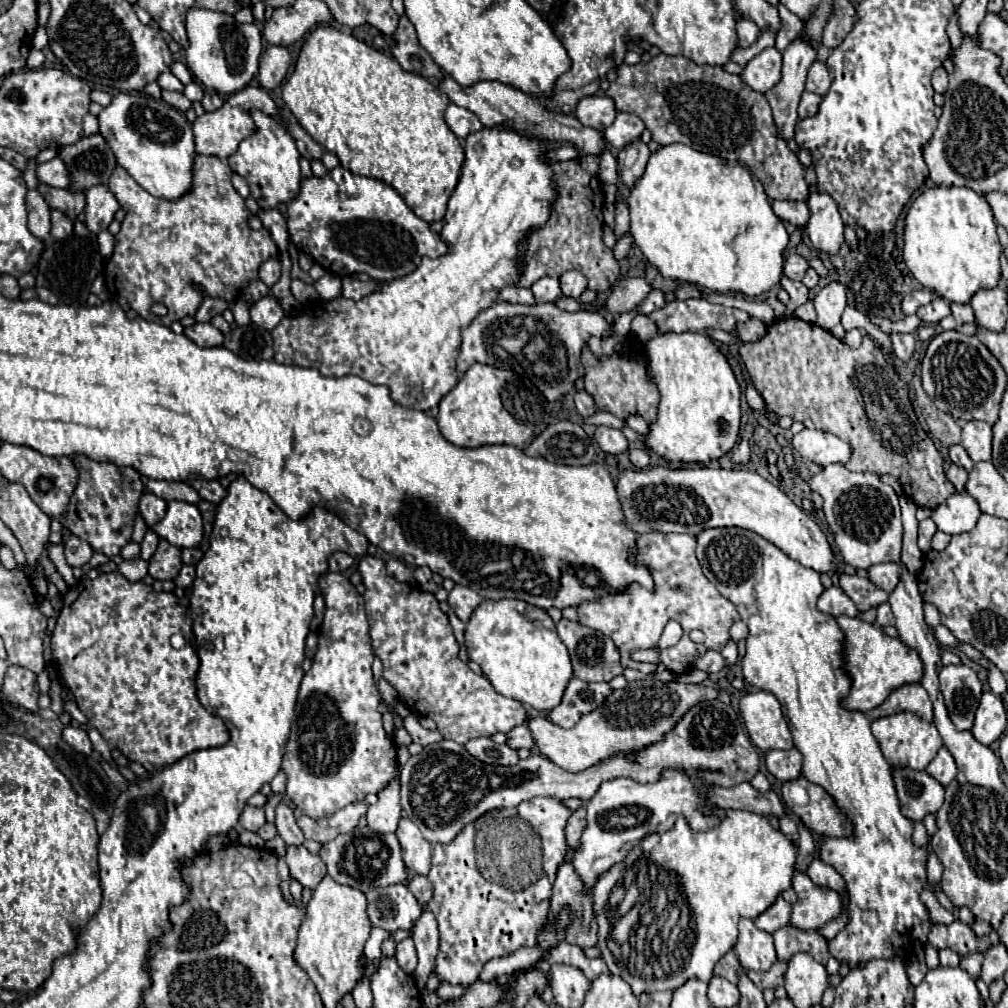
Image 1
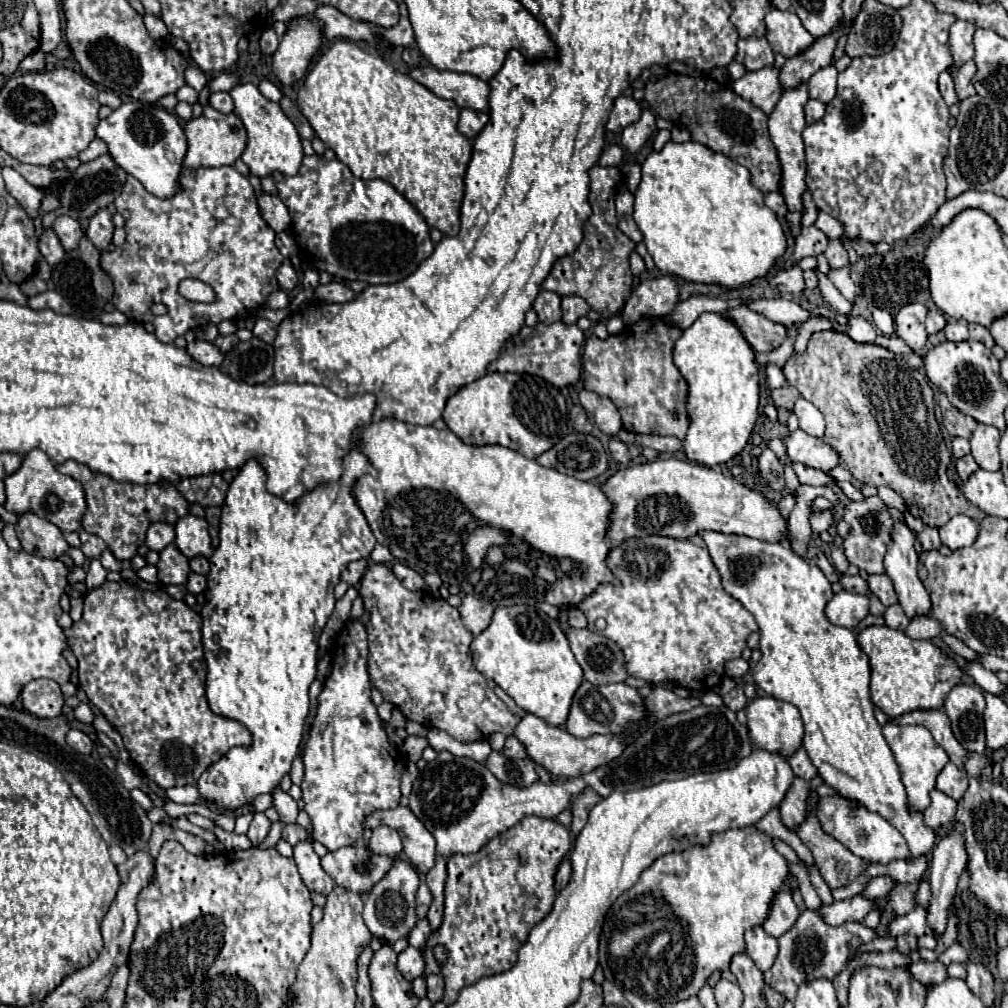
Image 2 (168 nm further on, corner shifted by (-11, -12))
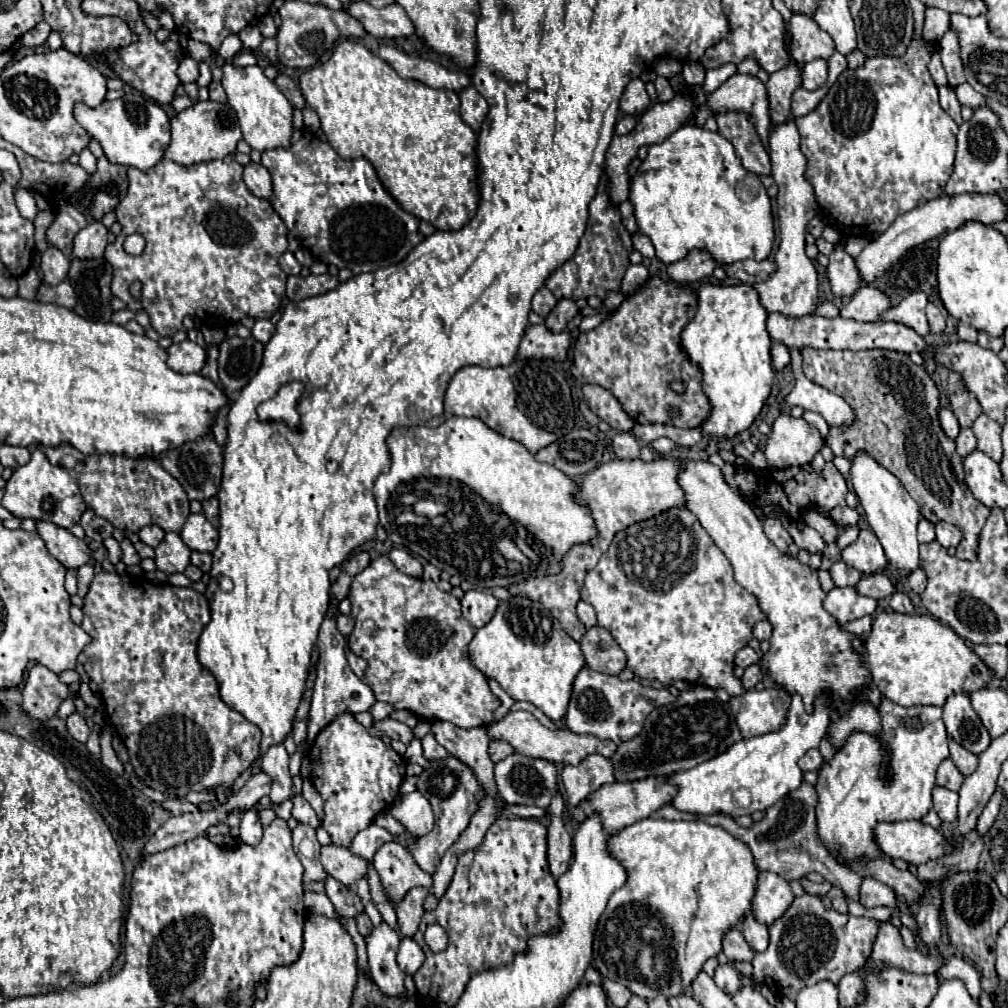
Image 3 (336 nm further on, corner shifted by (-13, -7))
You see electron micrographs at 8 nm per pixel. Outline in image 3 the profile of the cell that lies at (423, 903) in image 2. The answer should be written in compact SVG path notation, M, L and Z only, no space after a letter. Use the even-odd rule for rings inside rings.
M413 888L403 898L403 904L399 904L397 918L399 918L399 928L403 936L413 936L417 932L427 894L429 894L429 888Z

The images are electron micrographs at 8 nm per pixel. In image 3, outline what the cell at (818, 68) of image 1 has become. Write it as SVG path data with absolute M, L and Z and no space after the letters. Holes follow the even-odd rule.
M811 60L803 66L803 88L817 90L827 82L827 60Z

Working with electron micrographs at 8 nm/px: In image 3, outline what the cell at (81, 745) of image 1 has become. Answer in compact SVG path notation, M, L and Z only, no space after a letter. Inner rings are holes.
M75 712L75 714L71 714L71 716L67 718L67 730L69 730L69 734L71 734L75 740L79 740L79 742L83 742L83 744L87 742L87 738L89 738L89 734L91 734L85 718L83 718L79 712Z

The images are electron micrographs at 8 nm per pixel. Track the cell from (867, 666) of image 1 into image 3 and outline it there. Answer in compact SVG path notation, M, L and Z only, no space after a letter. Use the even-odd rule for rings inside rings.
M881 612L865 640L865 660L873 684L891 702L911 706L943 706L947 696L975 692L993 678L983 660L949 626L931 616Z

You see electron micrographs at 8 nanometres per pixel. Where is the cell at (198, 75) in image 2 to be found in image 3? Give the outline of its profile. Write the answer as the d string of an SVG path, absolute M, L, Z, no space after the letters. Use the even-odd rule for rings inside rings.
M185 58L179 66L179 72L177 72L179 80L185 84L185 82L197 82L199 78L199 64L193 60L193 58Z

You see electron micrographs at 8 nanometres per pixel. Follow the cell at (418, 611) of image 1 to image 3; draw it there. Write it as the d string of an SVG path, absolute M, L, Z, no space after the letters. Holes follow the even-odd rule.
M379 556L353 578L349 600L353 604L351 616L355 618L349 648L367 662L363 682L371 686L377 700L387 702L397 710L409 710L421 720L445 720L459 728L487 726L493 720L493 712L501 706L501 702L491 692L485 674L469 660L467 646L475 634L475 628L463 618L455 596L439 590L431 580L421 580L399 572L389 556Z

